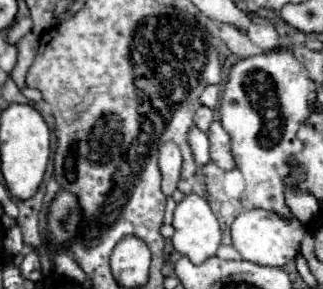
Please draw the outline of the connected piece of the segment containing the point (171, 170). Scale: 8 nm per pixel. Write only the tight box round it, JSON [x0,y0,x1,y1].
[158,143,180,195]

